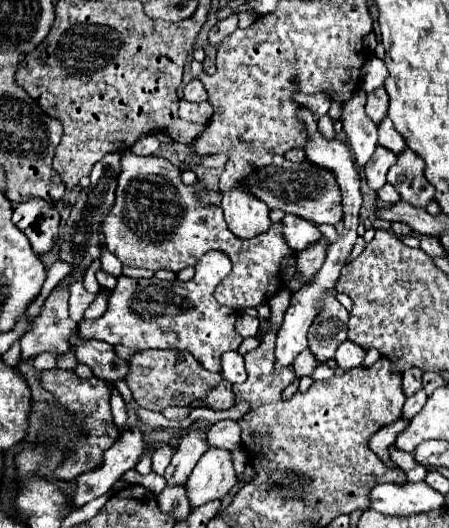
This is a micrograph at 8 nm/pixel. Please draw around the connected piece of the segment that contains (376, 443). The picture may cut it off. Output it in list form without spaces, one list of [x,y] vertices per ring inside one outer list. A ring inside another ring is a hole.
[[[399,419],[399,421],[395,421],[395,423],[379,429],[379,431],[369,439],[371,449],[373,449],[389,467],[395,467],[393,461],[389,459],[389,447],[391,447],[391,443],[397,439],[397,435],[399,435],[407,425],[409,425],[409,419],[405,419],[405,421]]]

